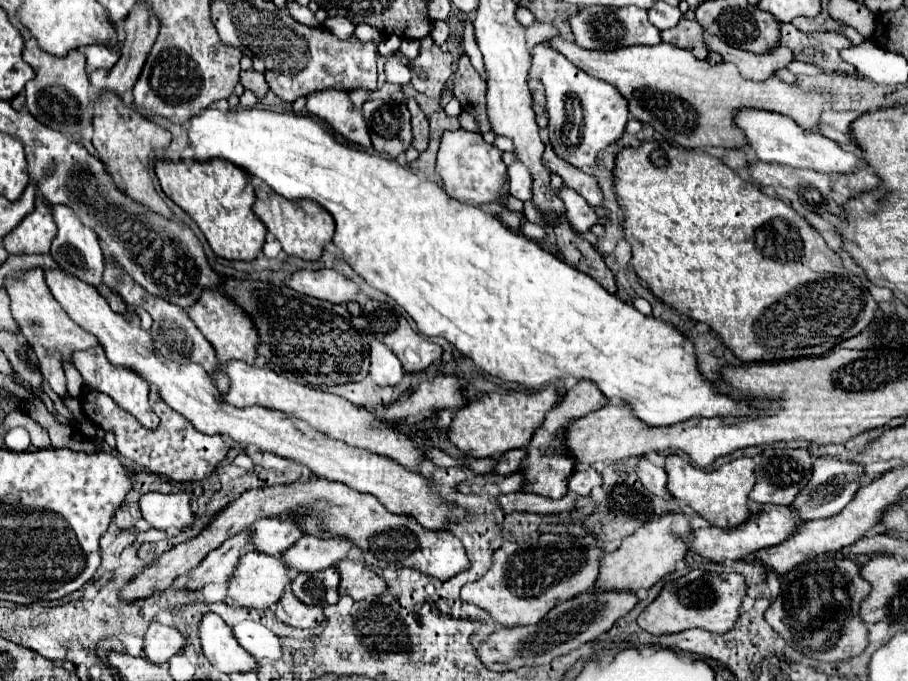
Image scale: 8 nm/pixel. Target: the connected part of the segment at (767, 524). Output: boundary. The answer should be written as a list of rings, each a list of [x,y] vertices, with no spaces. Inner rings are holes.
[[[749,502],[749,512],[751,516],[729,530],[721,530],[721,528],[699,528],[693,530],[689,534],[689,538],[685,540],[685,544],[689,546],[691,552],[709,558],[711,562],[723,564],[723,562],[735,562],[747,554],[755,554],[761,548],[769,548],[769,546],[777,546],[783,540],[787,540],[791,536],[791,532],[801,524],[801,520],[797,518],[797,512],[791,510],[789,506],[773,506],[773,504],[757,504],[757,502]]]

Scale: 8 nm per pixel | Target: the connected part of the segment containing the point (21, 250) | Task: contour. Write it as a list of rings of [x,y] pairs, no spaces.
[[[41,196],[35,198],[35,210],[3,238],[3,244],[9,254],[47,254],[49,246],[57,234],[51,208],[43,202]]]

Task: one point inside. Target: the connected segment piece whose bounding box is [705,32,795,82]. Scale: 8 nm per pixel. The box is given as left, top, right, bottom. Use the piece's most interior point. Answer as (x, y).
(757, 67)

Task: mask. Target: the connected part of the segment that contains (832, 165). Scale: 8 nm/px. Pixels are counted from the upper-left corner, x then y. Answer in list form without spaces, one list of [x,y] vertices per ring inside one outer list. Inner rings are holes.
[[[741,108],[735,114],[733,122],[737,128],[745,134],[745,140],[749,142],[747,146],[755,152],[755,156],[761,162],[777,162],[777,164],[789,164],[793,168],[811,168],[815,172],[831,174],[831,172],[853,172],[857,162],[861,160],[855,154],[843,152],[837,142],[825,138],[819,132],[813,130],[803,130],[797,122],[783,114],[775,112],[765,112],[757,108]]]

